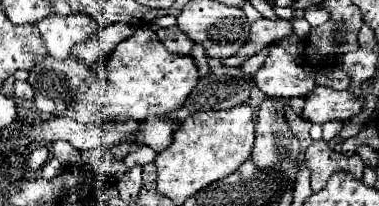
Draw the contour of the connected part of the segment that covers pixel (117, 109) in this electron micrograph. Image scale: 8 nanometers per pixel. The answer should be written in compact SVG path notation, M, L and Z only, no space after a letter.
M140 27L133 37L111 53L105 79L109 85L99 85L101 79L83 85L75 95L75 103L71 111L67 111L67 117L81 123L103 123L119 115L135 121L145 121L149 115L165 115L183 105L199 81L199 71L191 55L169 53L154 31Z

